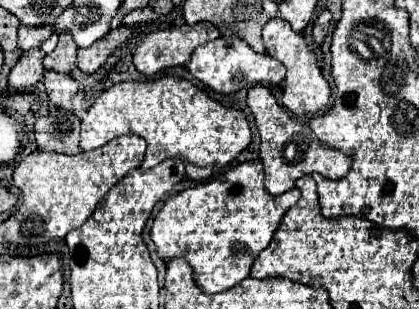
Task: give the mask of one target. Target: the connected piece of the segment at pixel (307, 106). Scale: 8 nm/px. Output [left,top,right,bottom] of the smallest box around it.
[262,17,330,115]

